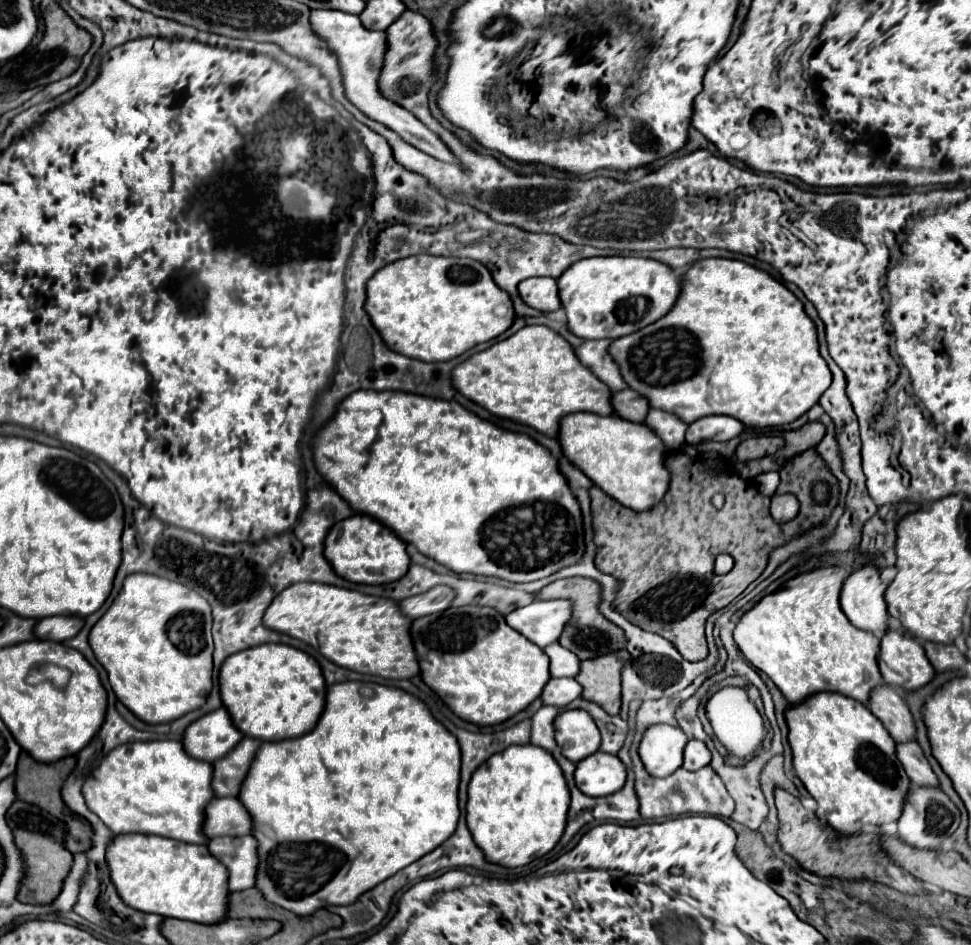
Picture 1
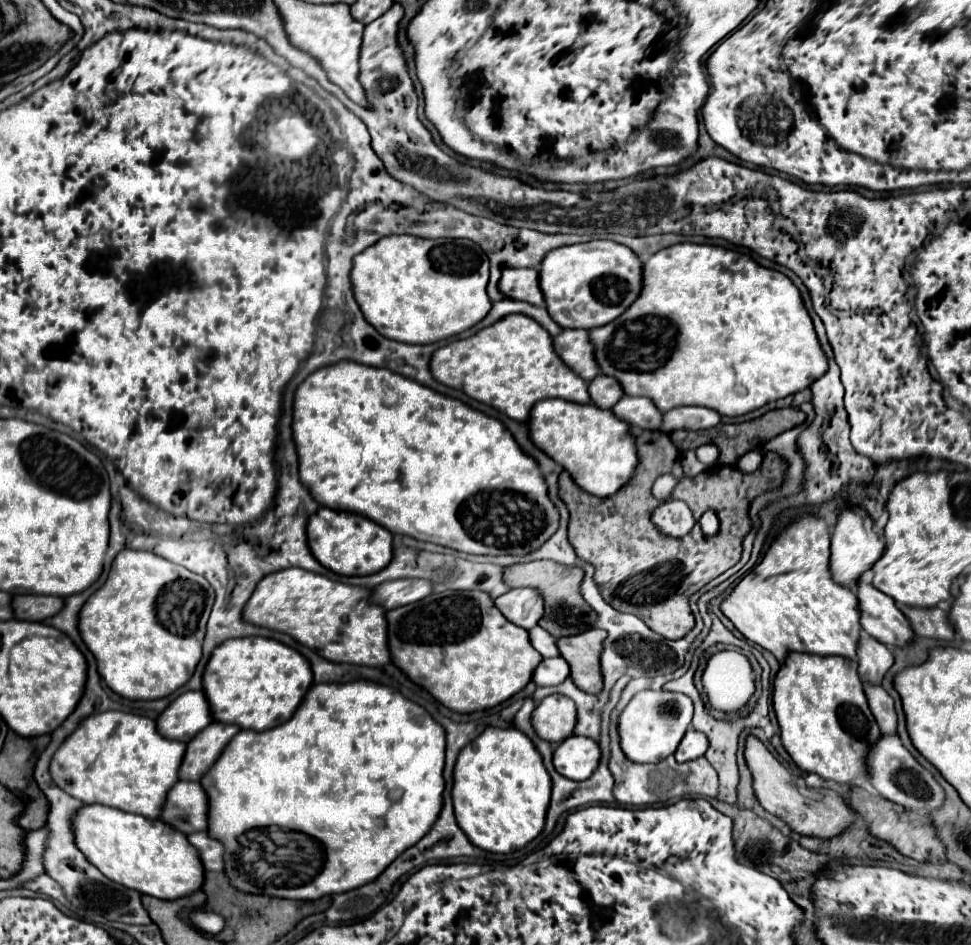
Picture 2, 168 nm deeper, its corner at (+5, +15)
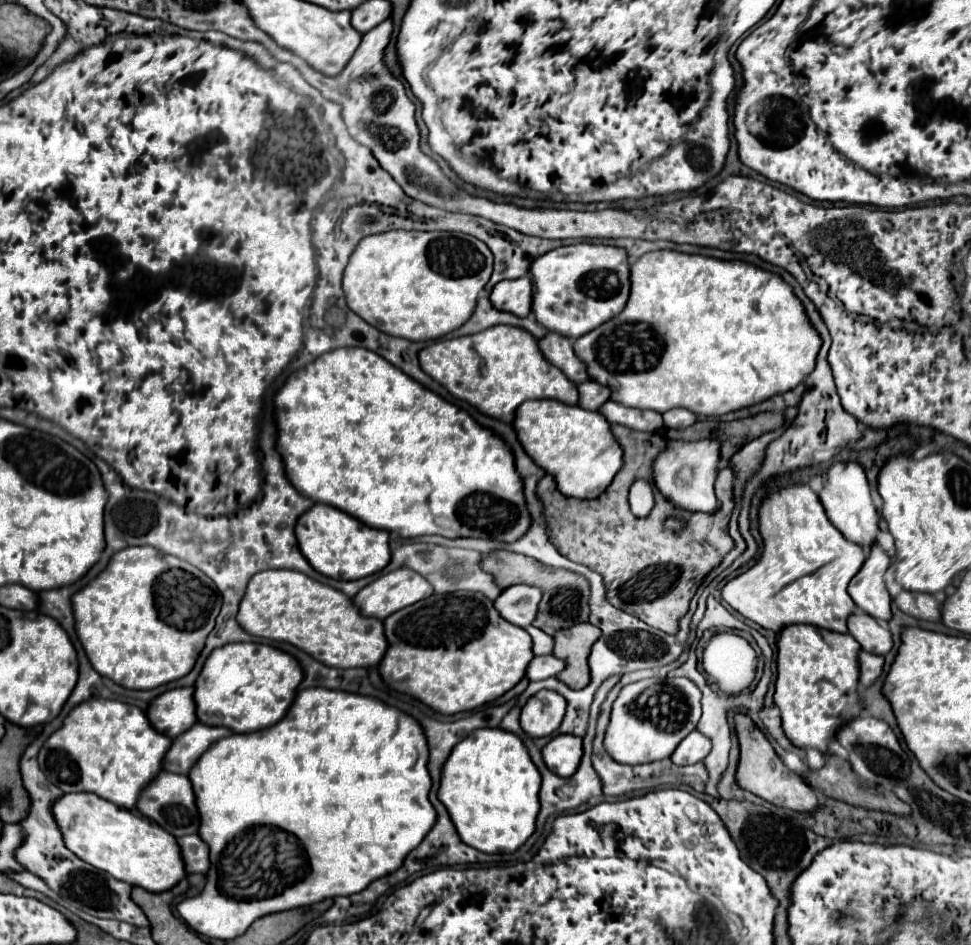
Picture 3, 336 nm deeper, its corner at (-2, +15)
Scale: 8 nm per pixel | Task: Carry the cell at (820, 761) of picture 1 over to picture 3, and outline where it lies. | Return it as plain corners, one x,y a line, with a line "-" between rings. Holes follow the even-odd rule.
790,625
790,629
782,629
780,637
778,637
778,677
776,677
776,693
774,693
774,703
780,707
782,711
782,729
786,733
786,737
800,749
804,747
810,747
810,749
816,749
820,753
830,753
830,741
836,739
838,731
844,727
844,723
848,719
858,719
862,717
864,713
864,701
858,693
858,679
860,679
860,645
858,641
854,641
852,635
846,635
846,637
838,637
838,633
822,633
822,629
814,629
810,625

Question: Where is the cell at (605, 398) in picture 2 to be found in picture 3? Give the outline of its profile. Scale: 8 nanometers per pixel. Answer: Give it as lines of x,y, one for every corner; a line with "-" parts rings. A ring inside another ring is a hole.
586,381
582,385
578,385
578,393
580,393
580,405
584,409
592,409
598,411
608,399
610,399
610,387
600,385
596,381

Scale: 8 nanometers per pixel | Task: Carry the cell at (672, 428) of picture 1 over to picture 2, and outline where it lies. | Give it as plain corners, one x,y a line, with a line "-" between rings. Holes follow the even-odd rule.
621,397
611,409
621,421
627,421
635,427
655,431
661,425
661,411
647,397

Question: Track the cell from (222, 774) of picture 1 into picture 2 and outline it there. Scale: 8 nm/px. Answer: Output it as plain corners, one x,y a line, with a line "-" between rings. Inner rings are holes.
211,723
199,737
193,737
187,743
187,753
183,757
183,765
179,767
179,777
183,781
199,781
201,775
215,763
221,755
229,739
239,731
235,725

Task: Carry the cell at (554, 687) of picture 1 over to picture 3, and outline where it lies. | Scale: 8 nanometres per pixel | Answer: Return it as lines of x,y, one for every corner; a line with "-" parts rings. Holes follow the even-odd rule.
546,655
546,657
534,657
532,663
526,669
526,677
530,681
542,681
548,677
556,677
562,669
564,669
564,661
560,661
554,655

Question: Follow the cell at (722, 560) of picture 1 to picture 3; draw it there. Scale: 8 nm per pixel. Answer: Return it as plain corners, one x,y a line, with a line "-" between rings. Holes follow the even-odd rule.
704,439
696,443
684,441
668,441
666,453
660,453
654,461
654,483
676,505
688,505
692,511
714,513
718,509
718,501
714,495
714,477
720,467
726,467
726,461
720,459
718,443

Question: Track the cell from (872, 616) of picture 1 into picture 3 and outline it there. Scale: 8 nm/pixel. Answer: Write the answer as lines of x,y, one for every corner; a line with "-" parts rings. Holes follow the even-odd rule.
834,463
828,471
828,483
824,485
820,493
820,501
828,513
828,519
832,525
852,543
862,547
864,551
870,551
878,543
878,531
880,531
880,515
874,507
870,485
866,481
864,469
860,463

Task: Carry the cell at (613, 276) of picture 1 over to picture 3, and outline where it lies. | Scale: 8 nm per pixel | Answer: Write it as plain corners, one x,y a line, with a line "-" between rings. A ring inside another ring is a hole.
576,243
544,253
530,267
534,277
534,319
548,331
578,339
614,319
630,297
630,263
622,247

